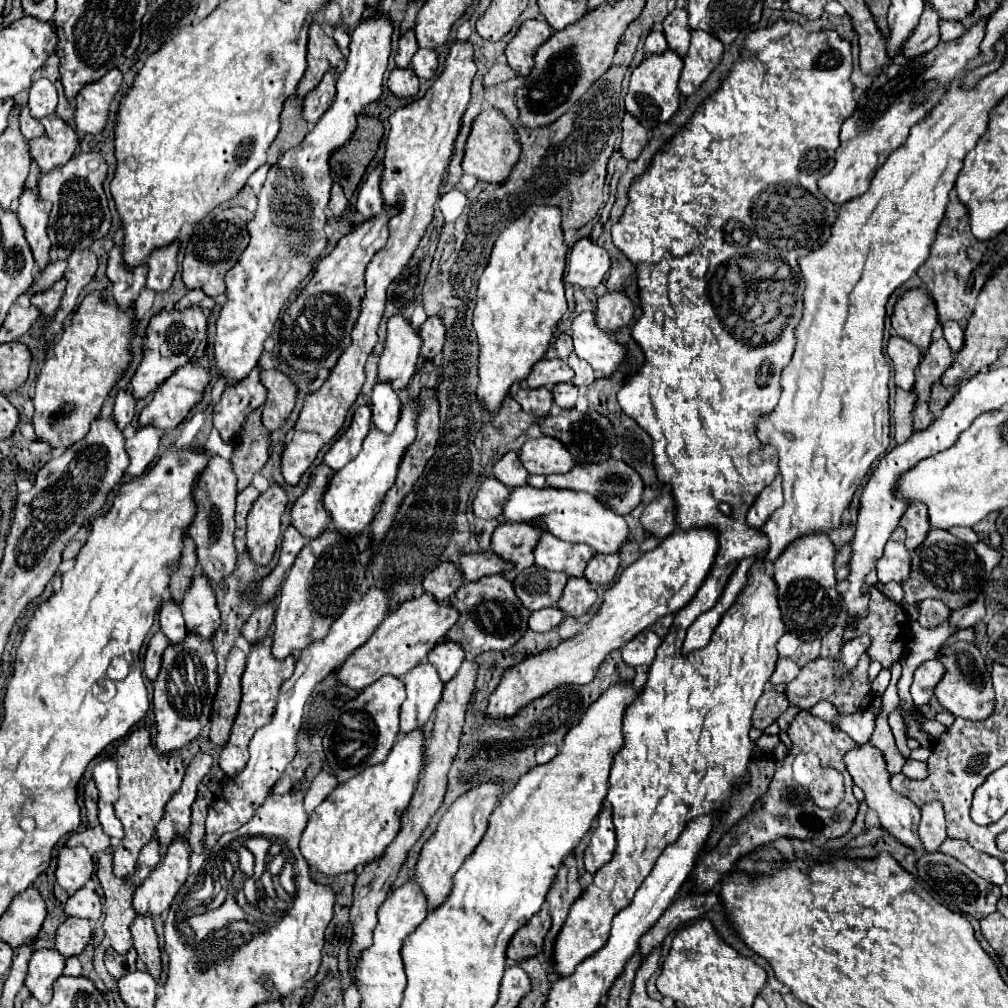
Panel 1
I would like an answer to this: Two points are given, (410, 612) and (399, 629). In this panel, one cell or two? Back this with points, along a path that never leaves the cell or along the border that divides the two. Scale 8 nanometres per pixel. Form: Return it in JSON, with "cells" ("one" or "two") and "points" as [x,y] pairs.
{"cells":"one","points":[[407,628]]}

